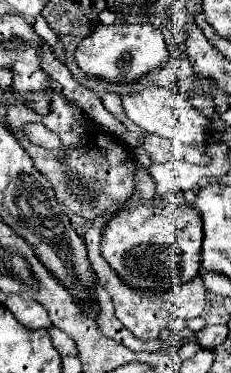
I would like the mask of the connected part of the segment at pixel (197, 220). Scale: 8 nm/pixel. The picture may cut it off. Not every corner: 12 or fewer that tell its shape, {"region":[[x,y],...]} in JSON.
{"region":[[152,198],[116,212],[100,248],[136,288],[200,272],[202,216]]}

